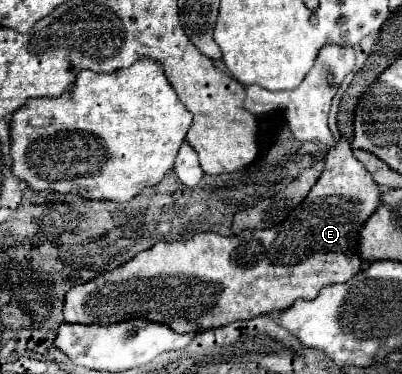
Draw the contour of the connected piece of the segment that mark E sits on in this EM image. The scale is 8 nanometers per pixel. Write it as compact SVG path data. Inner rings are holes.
M341 139L325 157L325 169L291 215L271 229L247 229L239 235L223 237L213 231L195 233L187 241L157 241L151 249L137 253L125 265L105 271L87 283L73 285L63 303L65 323L117 323L127 317L147 317L157 323L165 323L177 333L189 333L211 327L223 327L233 321L247 321L263 313L283 311L297 299L315 299L319 289L333 283L345 283L357 275L363 267L359 255L359 231L365 221L381 205L381 189L373 181L371 173L357 161L349 149L349 143Z

